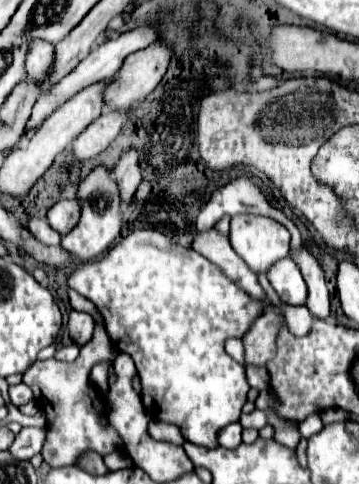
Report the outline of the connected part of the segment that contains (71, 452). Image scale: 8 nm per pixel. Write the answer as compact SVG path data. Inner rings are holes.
M95 325L92 339L80 347L80 357L74 363L60 363L56 359L36 361L26 373L24 383L34 391L34 399L38 407L48 415L46 425L46 441L42 447L42 457L50 467L62 467L62 465L74 465L84 453L94 451L98 455L108 455L112 451L120 451L122 437L118 431L114 431L112 425L102 425L100 419L106 411L106 399L104 395L94 389L90 389L90 371L97 363L113 362L117 357L117 351L108 337L108 333ZM98 439L98 447L86 447L86 443L94 443Z

